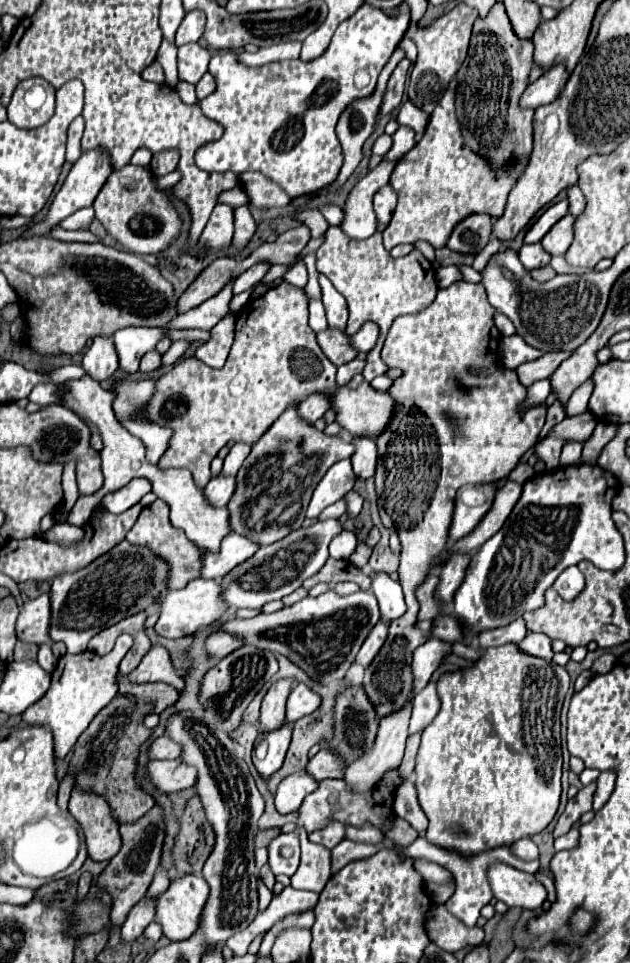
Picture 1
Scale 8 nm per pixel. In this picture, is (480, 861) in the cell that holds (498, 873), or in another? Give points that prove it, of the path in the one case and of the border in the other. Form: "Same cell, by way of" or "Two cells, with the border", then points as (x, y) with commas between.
Two cells, with the border (494, 897), (487, 875), (491, 864), (505, 863), (511, 866), (511, 868), (535, 875)

